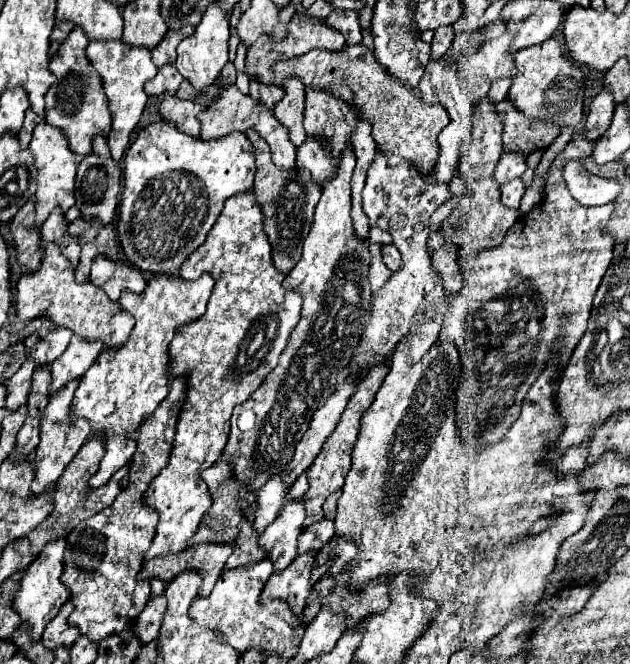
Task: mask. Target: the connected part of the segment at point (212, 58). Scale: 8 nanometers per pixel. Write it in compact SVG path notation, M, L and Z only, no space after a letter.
M213 3L211 7L207 7L201 23L195 27L195 33L189 39L183 39L177 47L175 67L193 85L193 89L197 93L203 93L203 89L207 89L209 85L213 85L217 81L221 69L229 61L227 45L229 45L229 17L223 9L219 9L219 5Z

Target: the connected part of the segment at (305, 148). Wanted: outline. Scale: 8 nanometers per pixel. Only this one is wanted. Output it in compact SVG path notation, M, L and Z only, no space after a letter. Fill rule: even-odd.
M305 141L299 149L297 149L297 169L307 169L311 173L311 179L317 187L323 187L327 181L331 181L335 177L335 165L337 161L331 161L331 157L327 157L323 145L319 145L319 141Z

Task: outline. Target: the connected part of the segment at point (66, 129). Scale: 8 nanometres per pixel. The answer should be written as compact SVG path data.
M73 29L73 33L63 41L57 55L49 63L49 71L57 77L57 81L45 95L47 125L61 129L67 135L69 149L79 157L91 153L91 141L95 135L107 135L107 129L111 129L109 125L111 117L107 115L107 97L103 97L103 85L95 69L87 65L85 57L87 45L89 45L87 37L83 37L79 29Z

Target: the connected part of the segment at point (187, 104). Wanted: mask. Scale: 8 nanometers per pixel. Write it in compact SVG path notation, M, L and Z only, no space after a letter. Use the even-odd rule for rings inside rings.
M161 97L159 113L161 119L175 125L179 131L191 137L199 137L199 121L197 121L199 105L193 101L183 101L177 97Z

